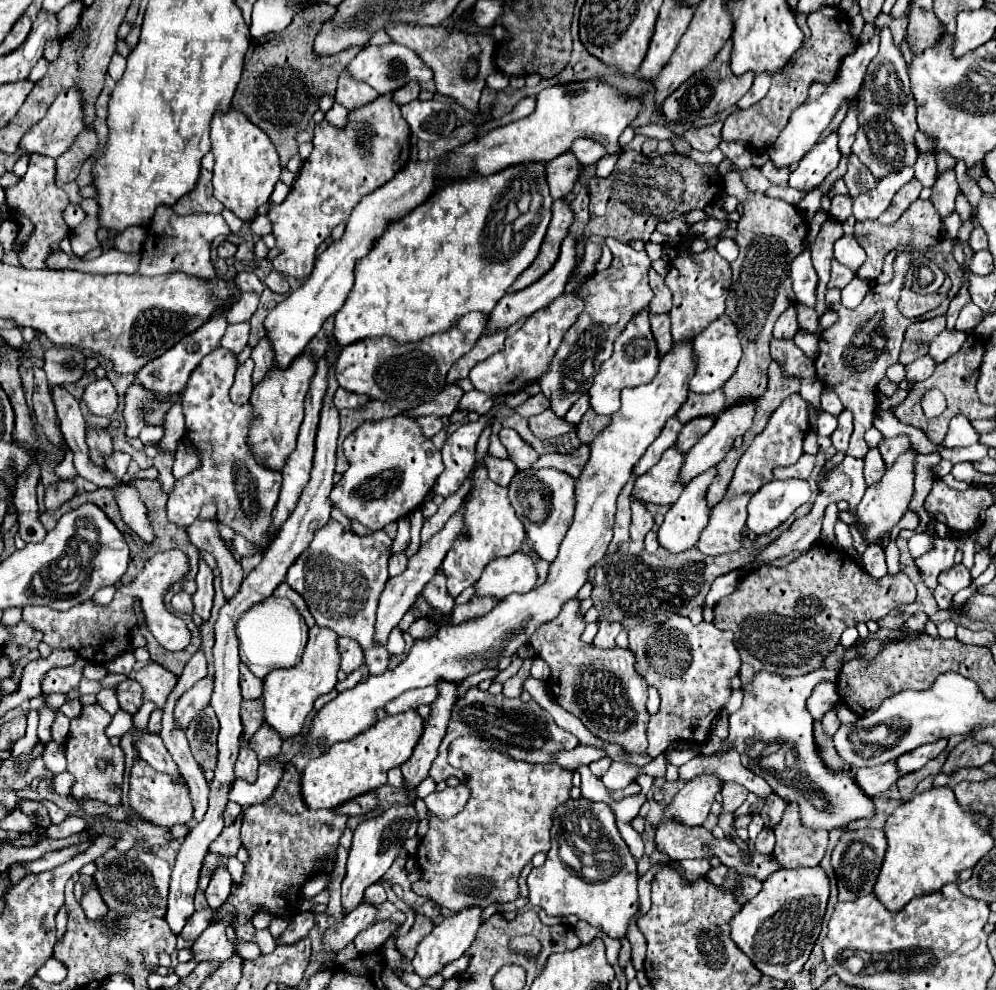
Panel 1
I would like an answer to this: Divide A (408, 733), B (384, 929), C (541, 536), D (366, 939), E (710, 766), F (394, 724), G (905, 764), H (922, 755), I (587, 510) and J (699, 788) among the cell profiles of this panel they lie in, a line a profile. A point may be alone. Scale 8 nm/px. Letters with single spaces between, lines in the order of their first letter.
A F
B D
C
E
G H
I
J

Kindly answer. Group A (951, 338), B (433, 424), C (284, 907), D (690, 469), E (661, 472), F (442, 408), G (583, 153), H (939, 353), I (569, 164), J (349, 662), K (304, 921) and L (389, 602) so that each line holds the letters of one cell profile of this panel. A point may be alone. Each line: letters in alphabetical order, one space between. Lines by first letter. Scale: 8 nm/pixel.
A H
B
C
D
E
F
G
I
J
K
L

